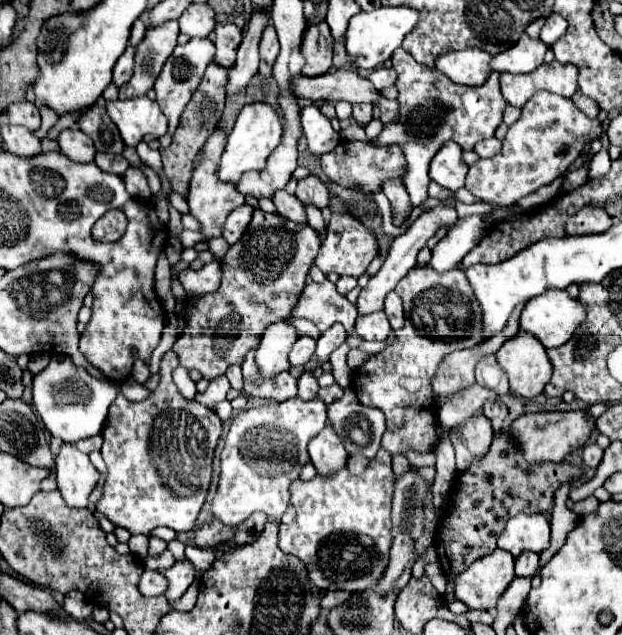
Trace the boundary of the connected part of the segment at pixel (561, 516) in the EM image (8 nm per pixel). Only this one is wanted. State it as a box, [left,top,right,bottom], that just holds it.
[540,487,578,565]

